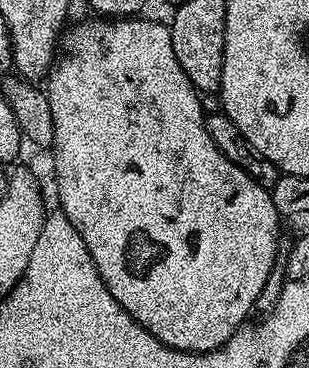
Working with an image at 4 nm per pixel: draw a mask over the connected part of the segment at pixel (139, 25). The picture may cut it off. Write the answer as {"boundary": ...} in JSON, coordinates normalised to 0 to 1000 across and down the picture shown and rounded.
{"boundary":[[[294,46],[285,63],[256,63],[243,84],[207,82],[184,158],[165,190],[146,207],[146,245],[159,274],[159,299],[172,307],[172,418],[178,418],[178,519],[191,527],[188,571],[236,601],[243,633],[262,644],[269,677],[301,698],[301,720],[340,764],[353,796],[472,899],[495,905],[508,927],[547,938],[576,954],[699,954],[754,916],[754,905],[790,886],[809,845],[828,842],[835,802],[871,761],[874,736],[896,723],[893,693],[909,652],[903,603],[909,587],[883,557],[877,524],[793,459],[754,448],[702,394],[689,394],[689,372],[676,372],[670,313],[657,299],[647,250],[599,209],[599,188],[573,166],[573,144],[560,144],[553,76],[537,60],[511,63],[476,46],[417,52],[366,52]]]}

